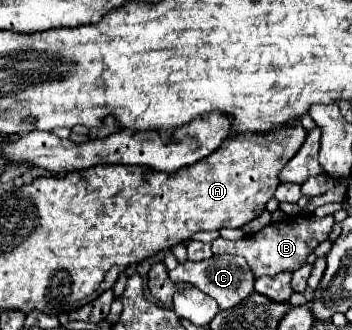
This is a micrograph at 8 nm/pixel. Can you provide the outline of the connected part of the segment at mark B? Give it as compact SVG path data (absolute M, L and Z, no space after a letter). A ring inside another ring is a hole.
M296 215L296 217L286 217L278 223L270 223L266 225L264 229L260 229L256 235L248 235L240 241L226 241L222 237L218 237L216 241L212 241L212 253L214 255L242 255L254 277L262 277L262 275L268 275L268 277L276 277L278 273L282 271L294 271L294 269L300 269L308 255L322 243L328 239L330 231L332 231L332 225L334 225L334 217L328 215L328 217L316 217L316 215Z

